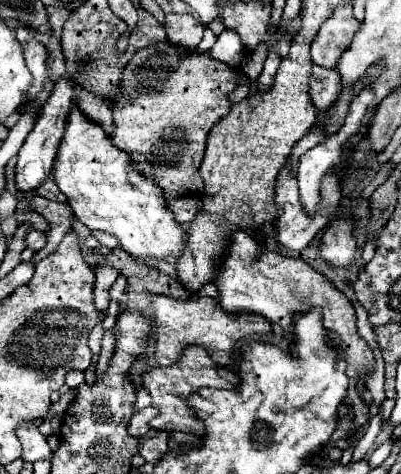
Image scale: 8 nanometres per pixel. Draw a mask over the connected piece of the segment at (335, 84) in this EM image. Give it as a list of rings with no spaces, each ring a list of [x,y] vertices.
[[[319,65],[311,67],[309,97],[317,111],[325,111],[335,101],[339,89],[341,89],[341,81],[335,69],[325,69]]]

